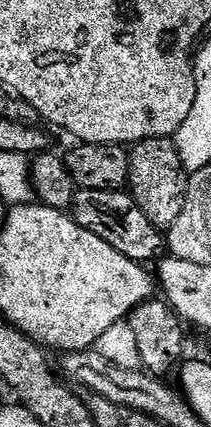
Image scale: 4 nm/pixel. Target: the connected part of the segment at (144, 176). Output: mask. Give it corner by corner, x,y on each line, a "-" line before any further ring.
161,136
141,140
129,149
129,154
130,195
134,197
140,210
148,214
148,222
152,222
152,226
169,230
176,222
176,218
180,218
180,210
184,210
188,183
188,173
178,156
178,147
174,145
173,139

